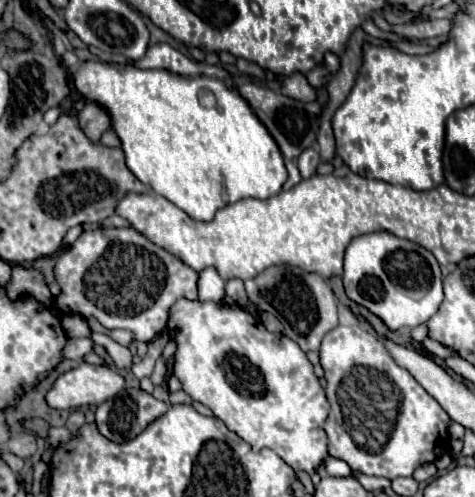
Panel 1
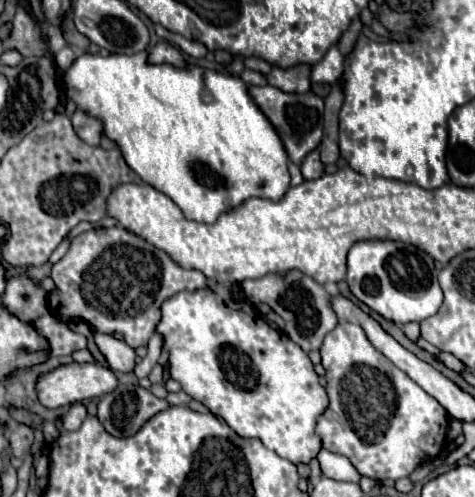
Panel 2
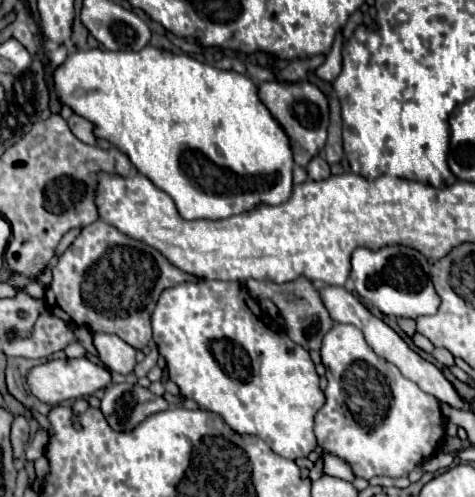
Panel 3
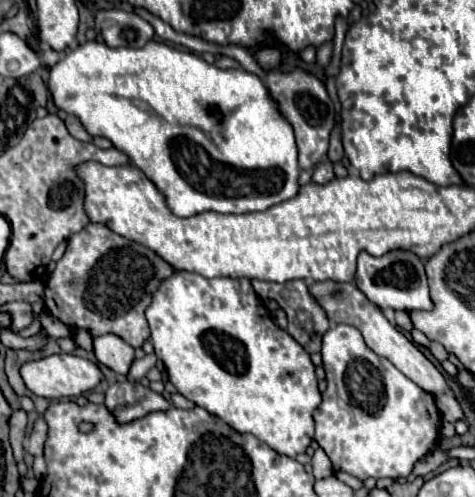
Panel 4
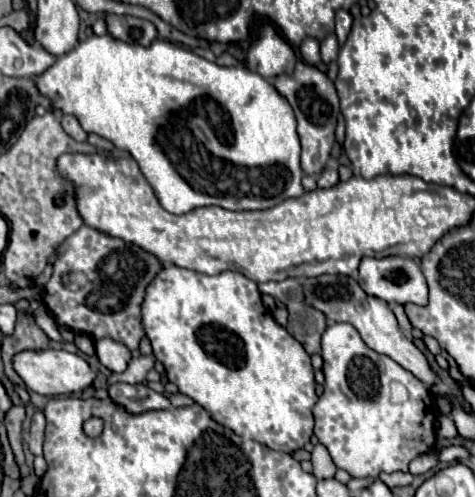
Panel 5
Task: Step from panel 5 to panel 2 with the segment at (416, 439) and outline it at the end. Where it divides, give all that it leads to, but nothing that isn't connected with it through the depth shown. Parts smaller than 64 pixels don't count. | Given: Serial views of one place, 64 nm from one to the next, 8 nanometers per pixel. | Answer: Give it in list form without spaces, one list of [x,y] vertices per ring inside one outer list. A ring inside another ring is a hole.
[[[338,324],[332,332],[326,334],[320,354],[322,366],[326,368],[326,392],[330,404],[318,418],[316,434],[320,436],[326,450],[346,456],[360,476],[380,480],[398,480],[410,476],[410,472],[420,466],[422,460],[432,460],[444,450],[448,412],[438,404],[436,398],[428,396],[414,380],[410,380],[388,358],[374,350],[358,324]]]

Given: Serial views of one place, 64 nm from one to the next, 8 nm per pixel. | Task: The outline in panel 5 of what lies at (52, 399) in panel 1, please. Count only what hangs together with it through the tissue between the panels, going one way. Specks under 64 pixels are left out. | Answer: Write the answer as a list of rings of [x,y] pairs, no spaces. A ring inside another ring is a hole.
[[[22,350],[12,358],[16,374],[24,380],[24,384],[44,396],[66,396],[66,394],[80,394],[94,382],[94,372],[84,358],[78,354],[70,354],[66,350]]]

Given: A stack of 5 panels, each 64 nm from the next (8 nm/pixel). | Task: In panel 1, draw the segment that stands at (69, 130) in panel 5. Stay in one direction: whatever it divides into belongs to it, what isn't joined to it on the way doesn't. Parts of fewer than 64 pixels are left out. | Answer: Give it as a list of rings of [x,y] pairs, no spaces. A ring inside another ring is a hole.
[[[90,102],[86,104],[78,114],[76,114],[76,122],[80,124],[80,130],[88,136],[88,140],[92,142],[100,142],[100,136],[110,130],[110,116],[106,114],[104,108],[100,108],[98,104]]]

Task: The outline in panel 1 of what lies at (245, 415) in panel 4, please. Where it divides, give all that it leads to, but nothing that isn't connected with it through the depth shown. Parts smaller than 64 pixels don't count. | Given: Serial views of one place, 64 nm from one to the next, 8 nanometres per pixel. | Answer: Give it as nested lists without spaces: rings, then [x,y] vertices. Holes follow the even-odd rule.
[[[180,298],[170,308],[166,330],[176,332],[172,374],[182,382],[182,390],[192,400],[208,406],[216,418],[220,418],[242,440],[252,444],[254,450],[274,450],[296,472],[306,470],[312,474],[314,470],[322,470],[322,462],[328,456],[328,438],[322,430],[322,424],[330,406],[310,360],[294,340],[288,340],[284,334],[268,332],[258,316],[252,316],[242,308],[188,298]]]

